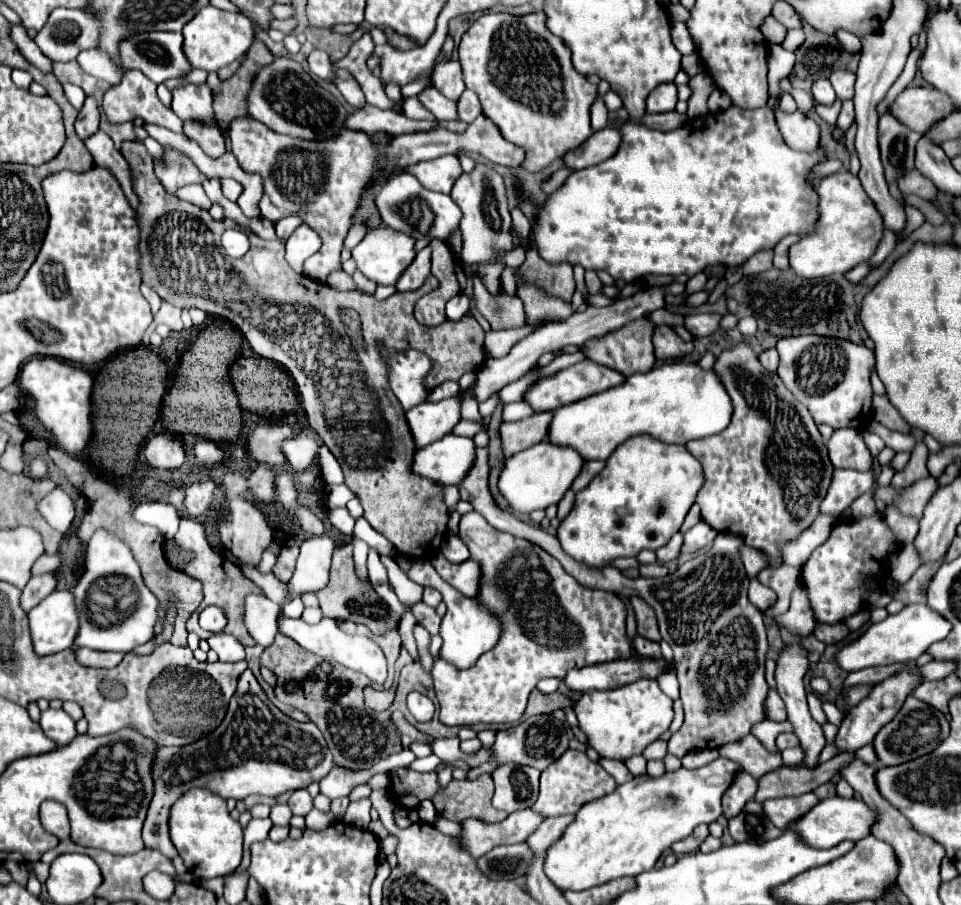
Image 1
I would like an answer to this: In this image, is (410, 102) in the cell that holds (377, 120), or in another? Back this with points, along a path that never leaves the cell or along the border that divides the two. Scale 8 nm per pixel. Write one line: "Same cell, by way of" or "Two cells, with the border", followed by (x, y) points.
Two cells, with the border (400, 110), (408, 118), (411, 119), (428, 121), (436, 120)

